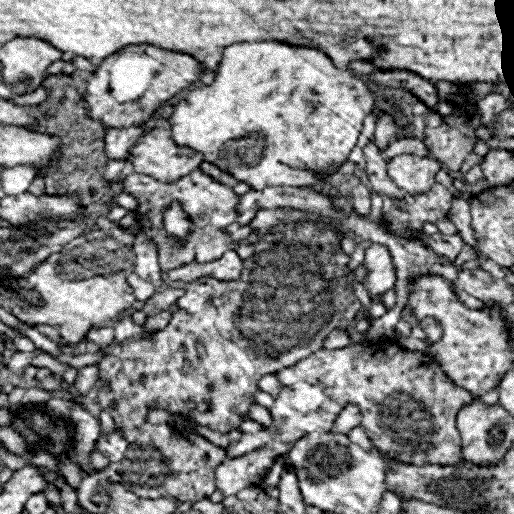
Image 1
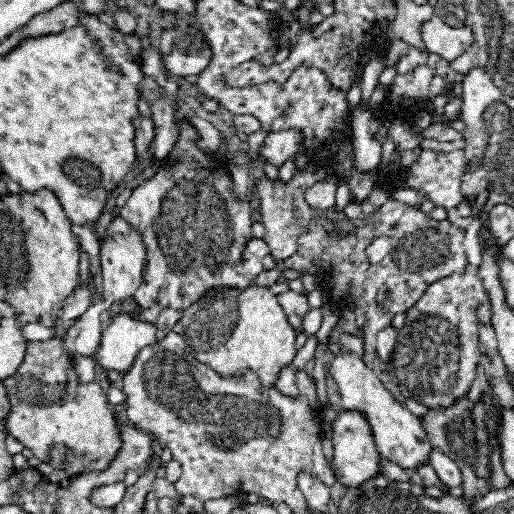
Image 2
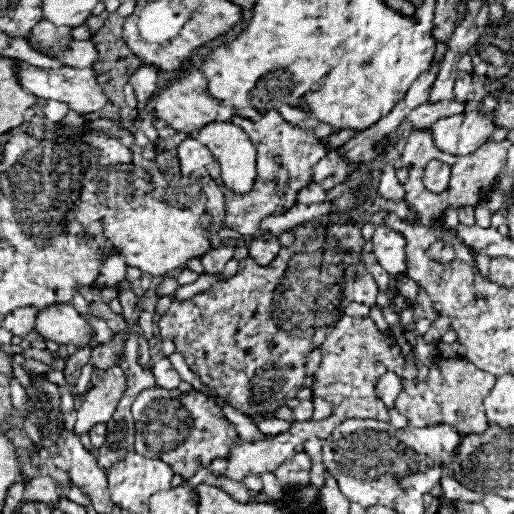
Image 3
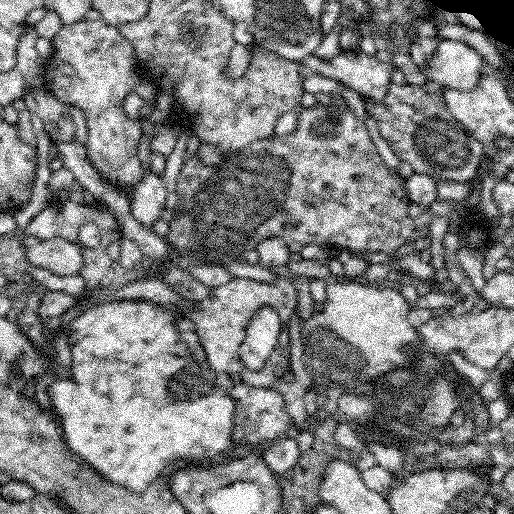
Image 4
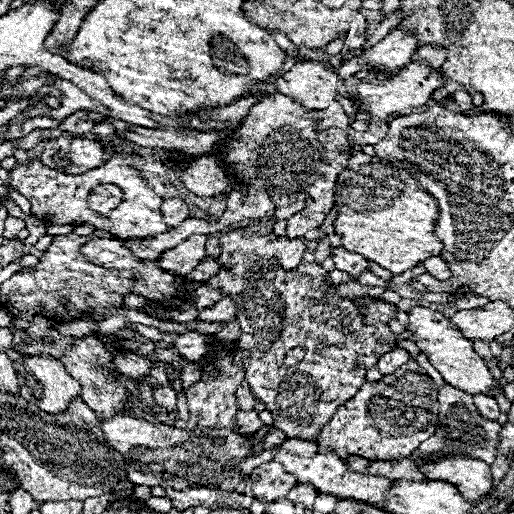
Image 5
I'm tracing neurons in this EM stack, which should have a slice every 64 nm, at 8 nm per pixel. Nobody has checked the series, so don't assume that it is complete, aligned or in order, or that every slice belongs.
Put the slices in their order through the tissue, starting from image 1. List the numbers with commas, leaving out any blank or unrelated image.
1, 4, 3, 5, 2

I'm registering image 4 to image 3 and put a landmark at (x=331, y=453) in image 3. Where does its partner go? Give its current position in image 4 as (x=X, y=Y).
(x=315, y=36)

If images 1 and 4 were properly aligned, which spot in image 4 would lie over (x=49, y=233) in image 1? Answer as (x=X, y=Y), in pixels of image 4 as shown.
(x=385, y=417)

